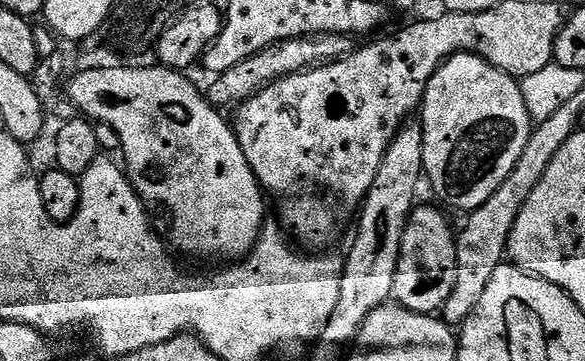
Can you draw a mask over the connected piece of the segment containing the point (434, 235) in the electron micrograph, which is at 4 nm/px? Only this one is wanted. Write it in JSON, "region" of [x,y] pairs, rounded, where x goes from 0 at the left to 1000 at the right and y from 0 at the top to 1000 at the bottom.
{"region":[[[716,568],[704,582],[685,657],[685,701],[668,803],[674,837],[684,850],[721,873],[756,864],[768,812],[774,812],[774,778],[781,778],[781,640],[749,584],[752,576],[744,573]]]}

